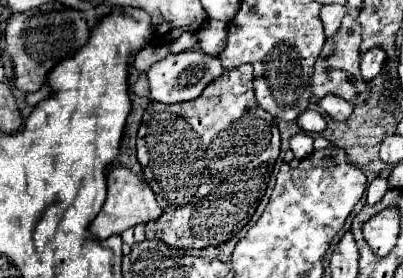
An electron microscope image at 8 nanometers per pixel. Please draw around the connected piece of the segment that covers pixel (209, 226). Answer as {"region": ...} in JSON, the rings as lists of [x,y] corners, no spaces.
{"region":[[[251,64],[225,70],[223,76],[213,80],[197,100],[175,106],[149,102],[137,132],[137,160],[143,168],[143,178],[149,182],[163,210],[157,220],[151,220],[151,224],[145,226],[145,234],[147,238],[159,238],[167,246],[185,250],[219,246],[241,232],[257,210],[279,156],[279,128],[275,118],[259,108],[255,100]]]}

